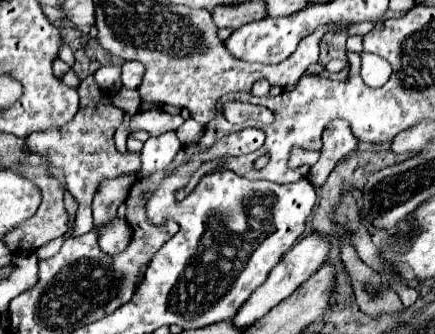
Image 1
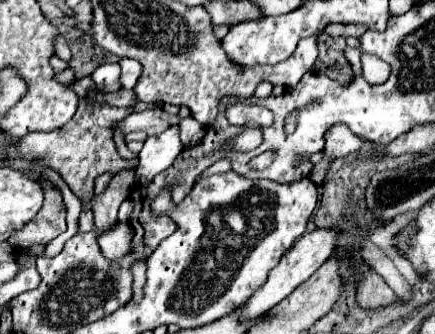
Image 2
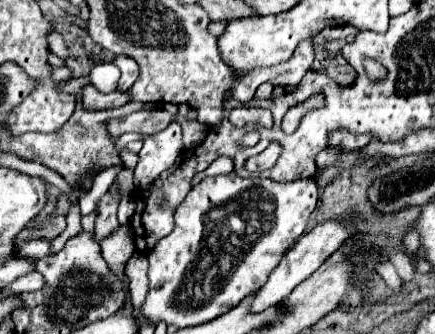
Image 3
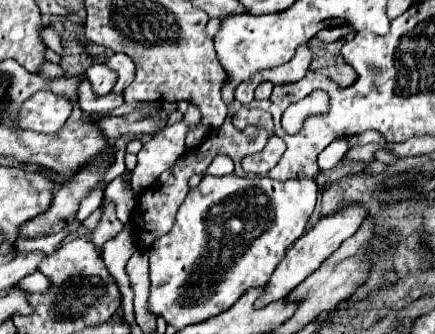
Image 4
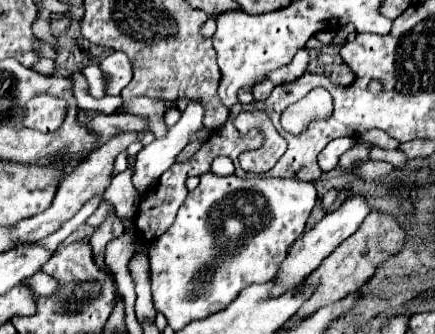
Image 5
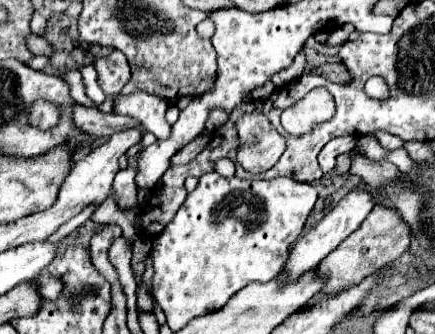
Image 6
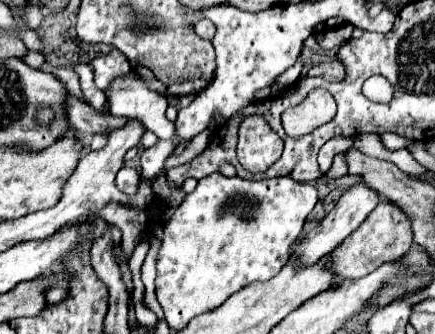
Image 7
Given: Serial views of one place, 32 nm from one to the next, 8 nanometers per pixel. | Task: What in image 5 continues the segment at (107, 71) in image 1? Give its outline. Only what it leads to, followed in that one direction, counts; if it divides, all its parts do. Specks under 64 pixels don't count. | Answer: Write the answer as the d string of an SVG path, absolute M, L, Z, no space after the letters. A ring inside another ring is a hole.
M92 64L84 68L84 76L90 84L90 94L94 98L104 98L106 96L106 74L102 72L102 68L98 64Z

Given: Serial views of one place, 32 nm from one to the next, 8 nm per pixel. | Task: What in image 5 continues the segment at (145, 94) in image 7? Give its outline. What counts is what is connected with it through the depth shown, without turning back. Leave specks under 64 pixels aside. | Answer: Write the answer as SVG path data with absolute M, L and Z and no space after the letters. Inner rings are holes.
M136 98L132 102L124 102L124 108L128 114L136 114L142 120L148 120L150 130L154 136L164 136L166 124L164 124L164 102L152 100L152 98Z

